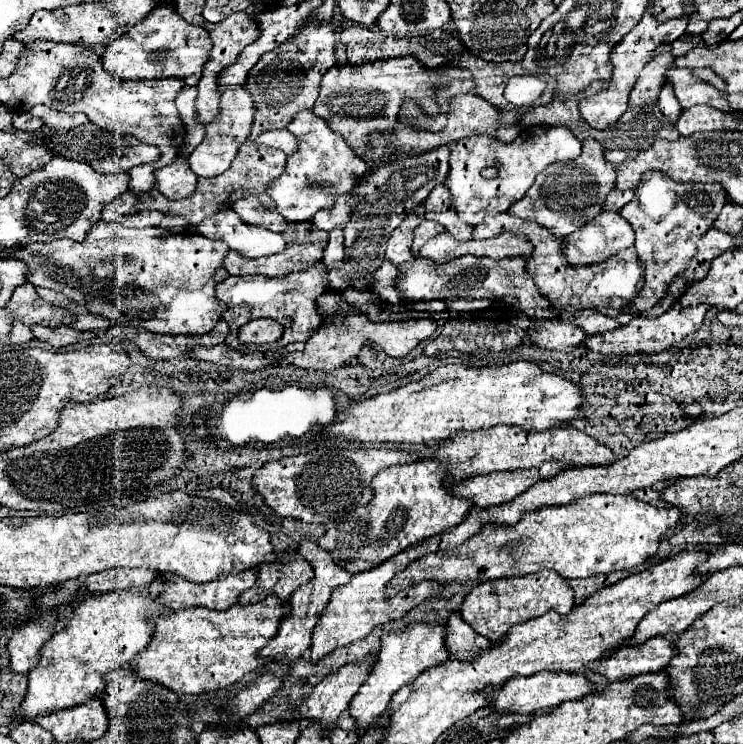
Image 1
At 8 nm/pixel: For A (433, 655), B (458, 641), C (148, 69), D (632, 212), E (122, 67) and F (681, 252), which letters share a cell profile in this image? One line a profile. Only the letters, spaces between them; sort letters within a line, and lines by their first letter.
A
B
C E
D F

